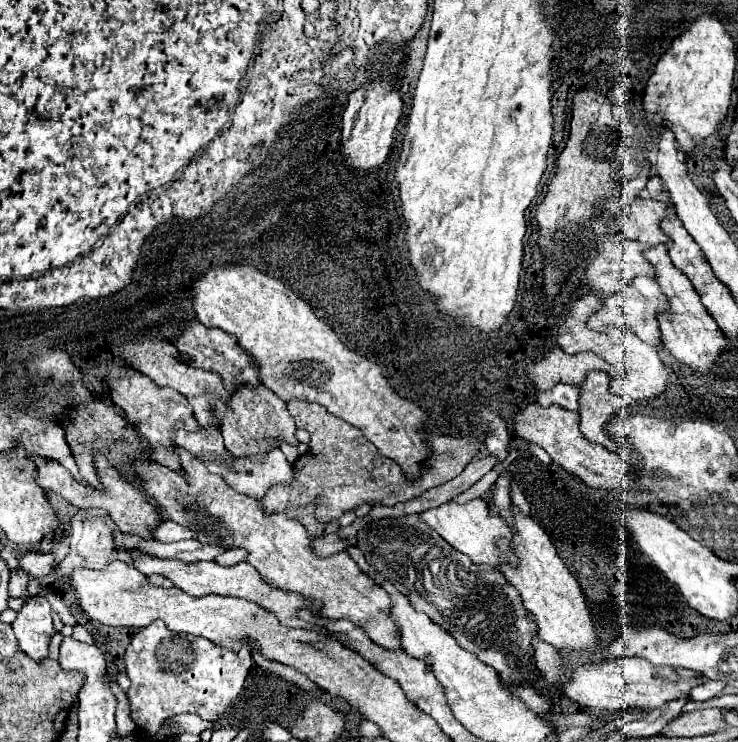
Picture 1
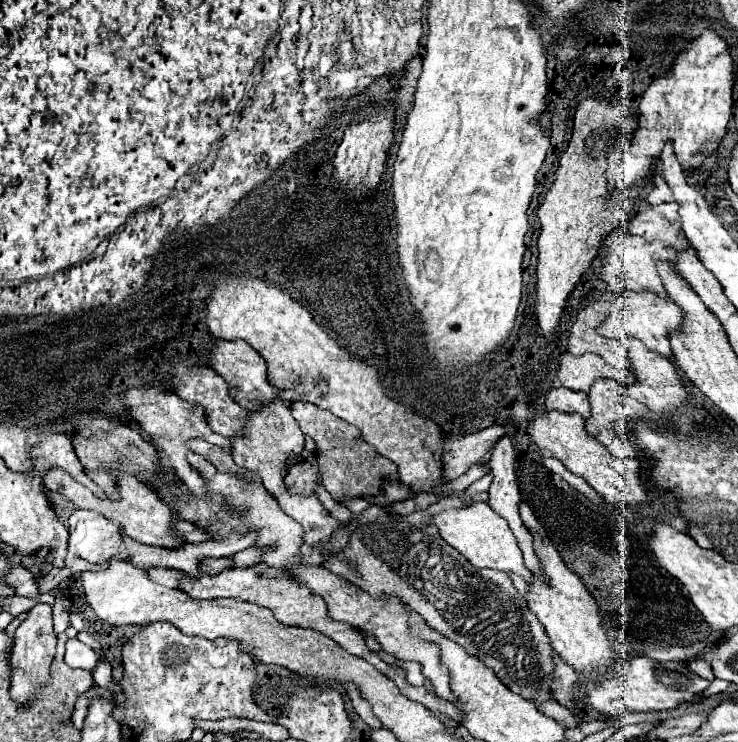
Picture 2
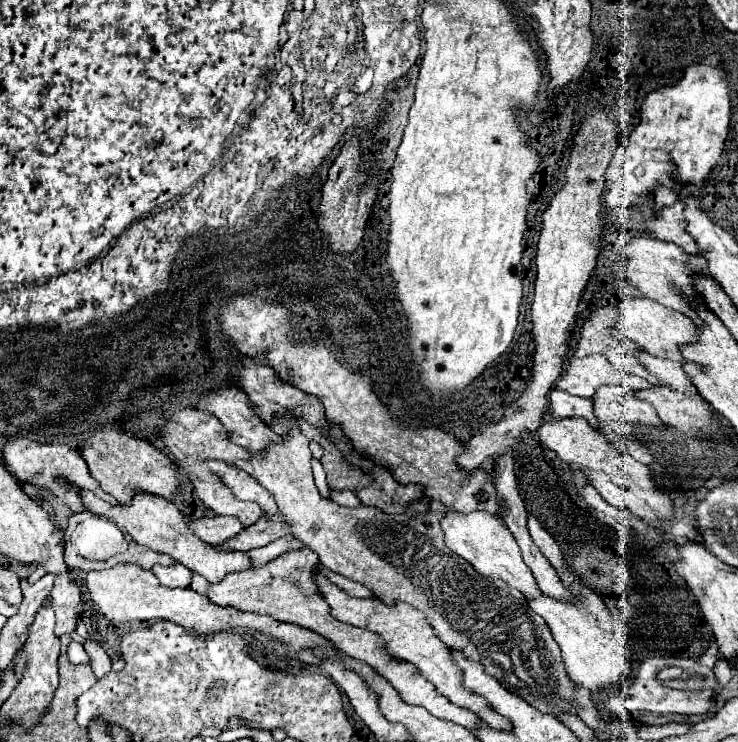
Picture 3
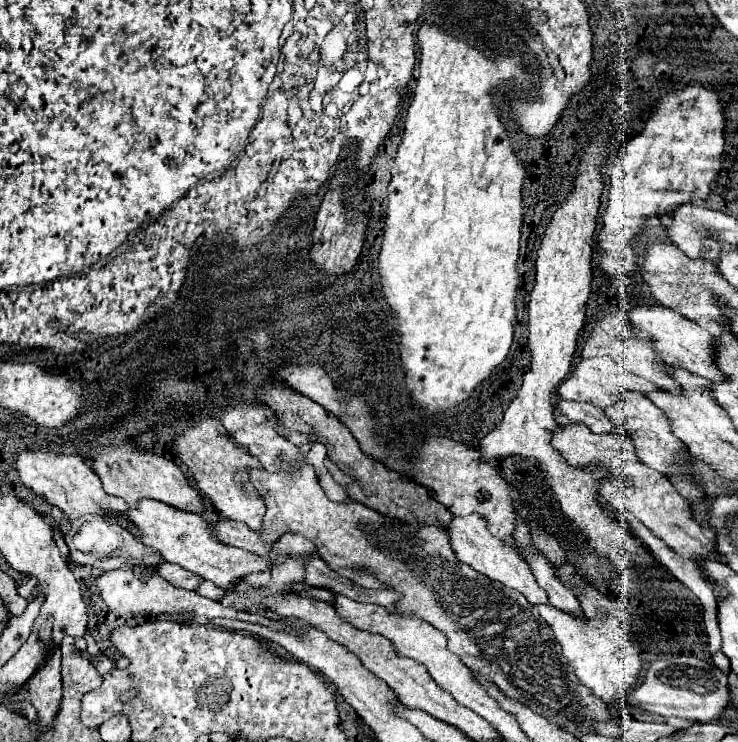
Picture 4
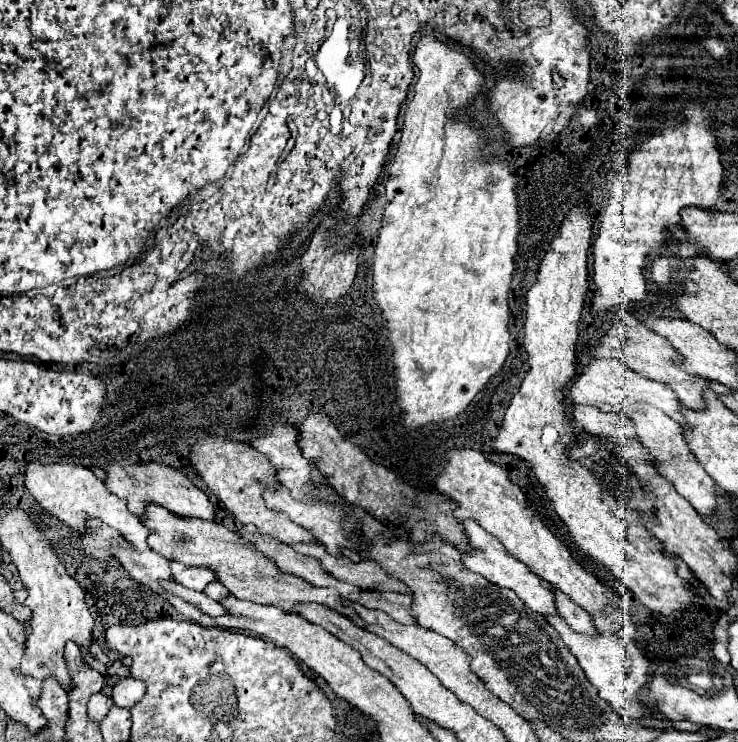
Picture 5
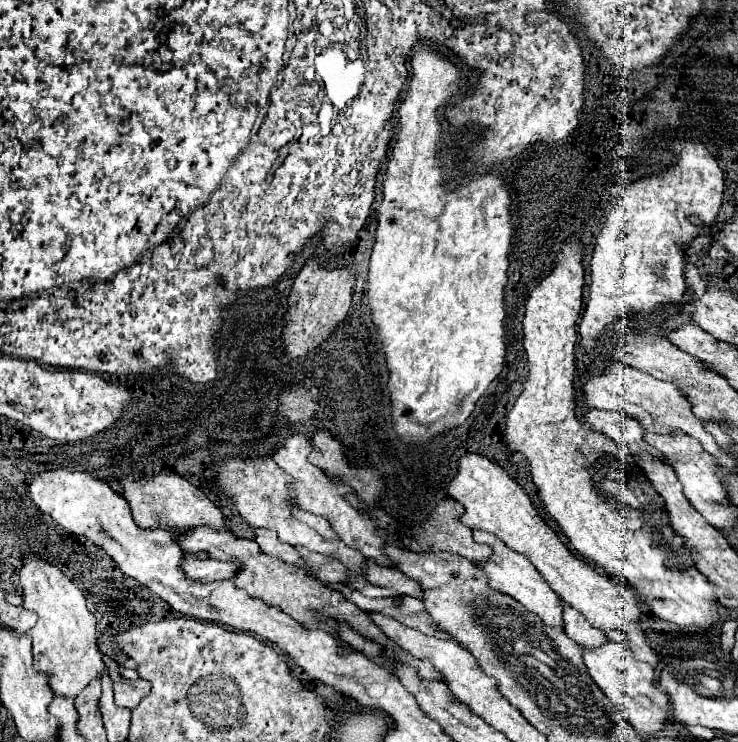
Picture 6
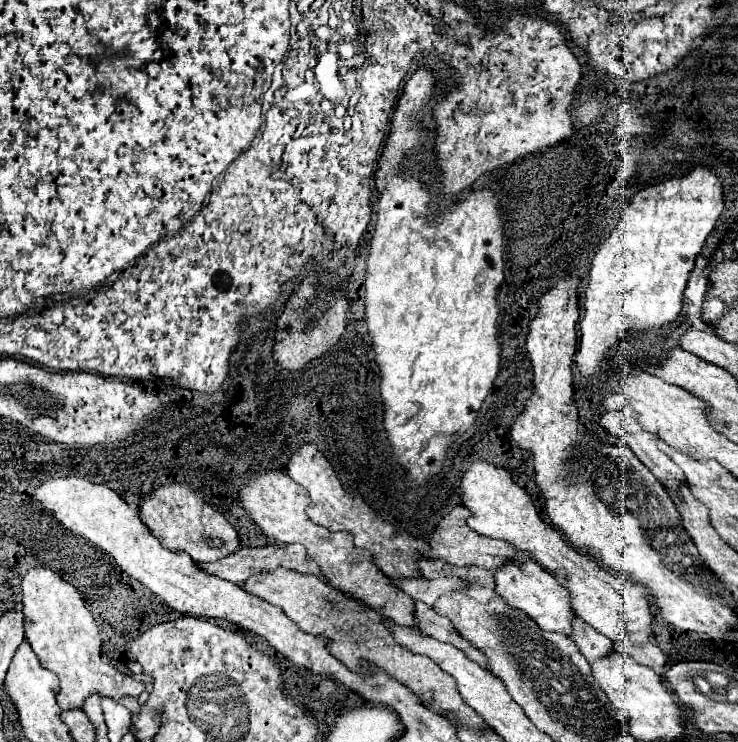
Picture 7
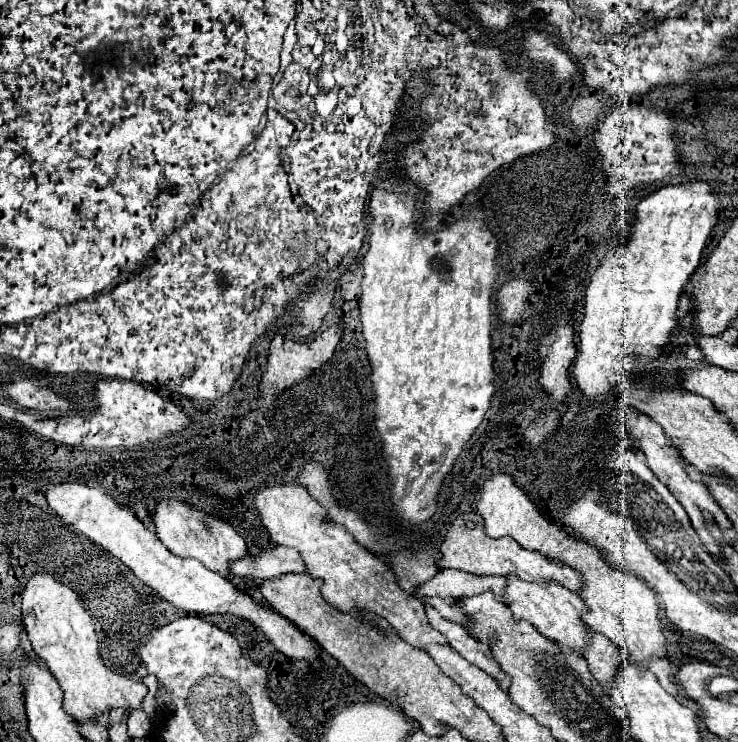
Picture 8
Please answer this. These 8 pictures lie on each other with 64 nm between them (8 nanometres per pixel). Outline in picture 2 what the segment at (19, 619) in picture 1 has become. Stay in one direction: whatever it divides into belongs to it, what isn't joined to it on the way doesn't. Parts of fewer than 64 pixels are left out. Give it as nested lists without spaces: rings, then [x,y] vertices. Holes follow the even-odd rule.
[[[38,602],[28,610],[26,620],[18,626],[14,634],[14,650],[12,650],[12,700],[24,704],[32,698],[36,684],[48,682],[48,668],[56,654],[56,634],[52,630],[52,608],[48,604]]]

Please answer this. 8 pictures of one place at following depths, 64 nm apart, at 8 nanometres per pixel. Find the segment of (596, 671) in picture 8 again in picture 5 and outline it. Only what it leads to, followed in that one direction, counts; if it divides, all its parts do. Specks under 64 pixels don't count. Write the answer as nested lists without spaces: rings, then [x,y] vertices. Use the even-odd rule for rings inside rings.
[[[544,584],[548,590],[554,592],[556,598],[556,610],[566,618],[566,622],[582,634],[594,636],[596,628],[592,624],[592,618],[588,616],[588,612],[584,612],[584,608],[580,608],[578,604],[572,604],[572,600],[568,600],[568,596],[564,596],[564,592],[556,592],[556,588],[552,588],[552,584]]]

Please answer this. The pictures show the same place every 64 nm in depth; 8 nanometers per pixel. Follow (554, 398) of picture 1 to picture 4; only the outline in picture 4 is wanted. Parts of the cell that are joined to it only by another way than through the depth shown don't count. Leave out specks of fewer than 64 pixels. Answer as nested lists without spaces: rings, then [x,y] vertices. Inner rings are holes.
[[[560,394],[556,398],[556,410],[564,414],[570,422],[584,422],[592,432],[616,432],[616,424],[612,424],[602,408],[596,408],[594,404],[586,402],[574,402],[574,400],[564,400]]]

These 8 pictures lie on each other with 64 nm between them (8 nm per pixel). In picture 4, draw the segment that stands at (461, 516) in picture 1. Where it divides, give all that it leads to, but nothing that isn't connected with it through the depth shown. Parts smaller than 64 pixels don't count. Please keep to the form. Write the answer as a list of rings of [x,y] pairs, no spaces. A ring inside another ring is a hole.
[[[476,514],[464,518],[454,516],[448,522],[448,536],[450,536],[450,548],[456,552],[456,558],[460,558],[460,562],[472,566],[476,572],[488,576],[490,580],[500,580],[502,584],[522,592],[530,604],[548,604],[548,596],[534,580],[534,574],[530,572],[526,560],[516,552],[514,546],[506,544],[498,536],[492,536],[492,532],[488,532],[488,522],[484,518]]]

